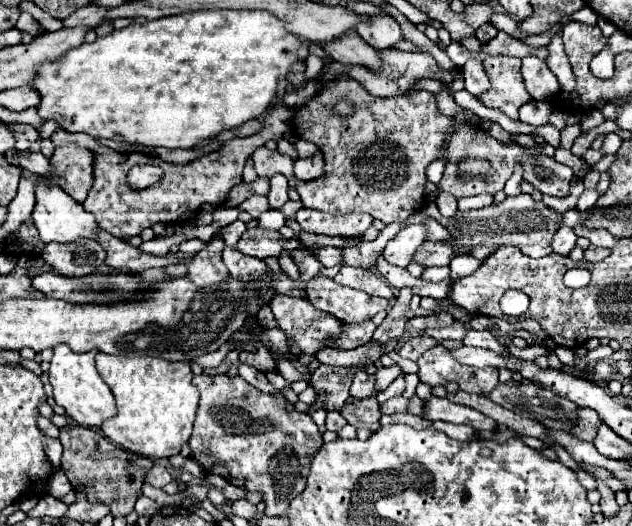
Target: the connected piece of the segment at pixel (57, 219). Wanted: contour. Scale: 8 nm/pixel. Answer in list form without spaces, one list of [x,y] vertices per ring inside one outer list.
[[[42,178],[38,180],[38,186],[36,186],[36,206],[34,206],[34,212],[32,212],[32,218],[34,218],[34,224],[40,232],[40,238],[48,244],[48,242],[74,242],[78,238],[92,238],[96,240],[96,230],[98,230],[98,224],[96,224],[96,218],[86,212],[82,208],[82,204],[76,204],[64,190],[56,188],[56,186],[48,186]]]

